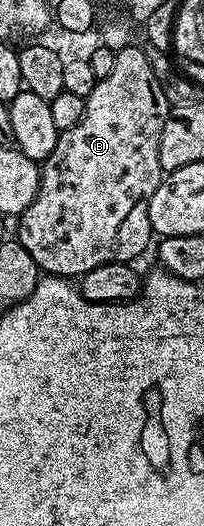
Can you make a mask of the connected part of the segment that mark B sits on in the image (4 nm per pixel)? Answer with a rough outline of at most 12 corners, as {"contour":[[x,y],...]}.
{"contour":[[115,52],[17,241],[44,275],[134,263],[169,103]]}

